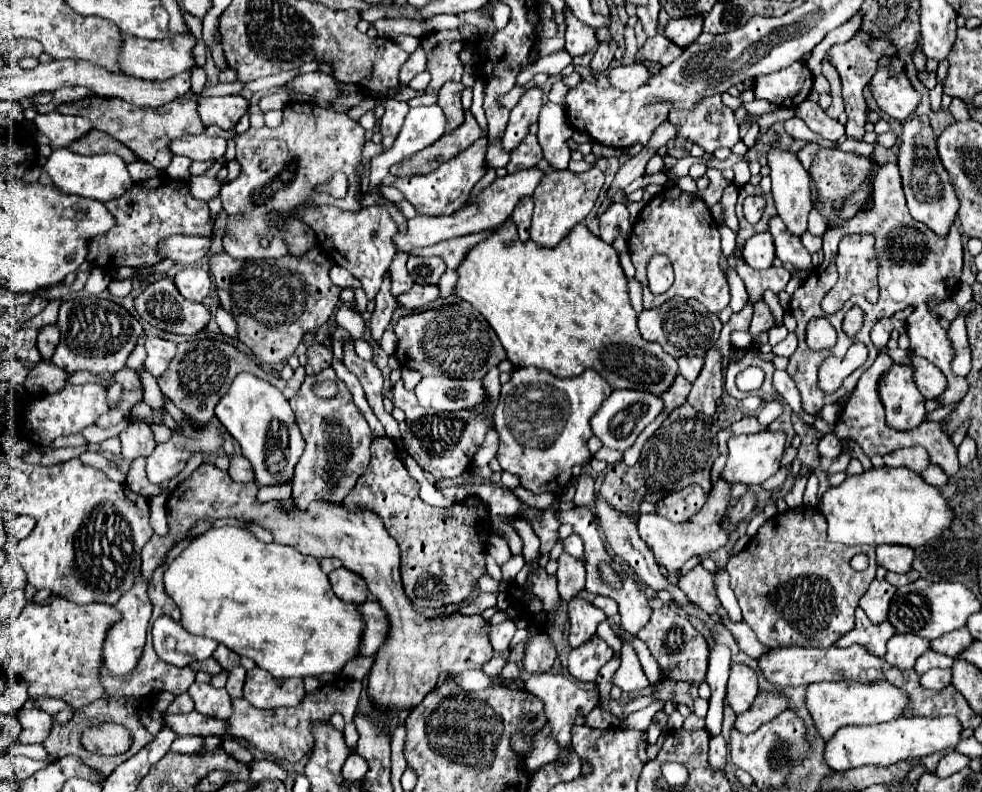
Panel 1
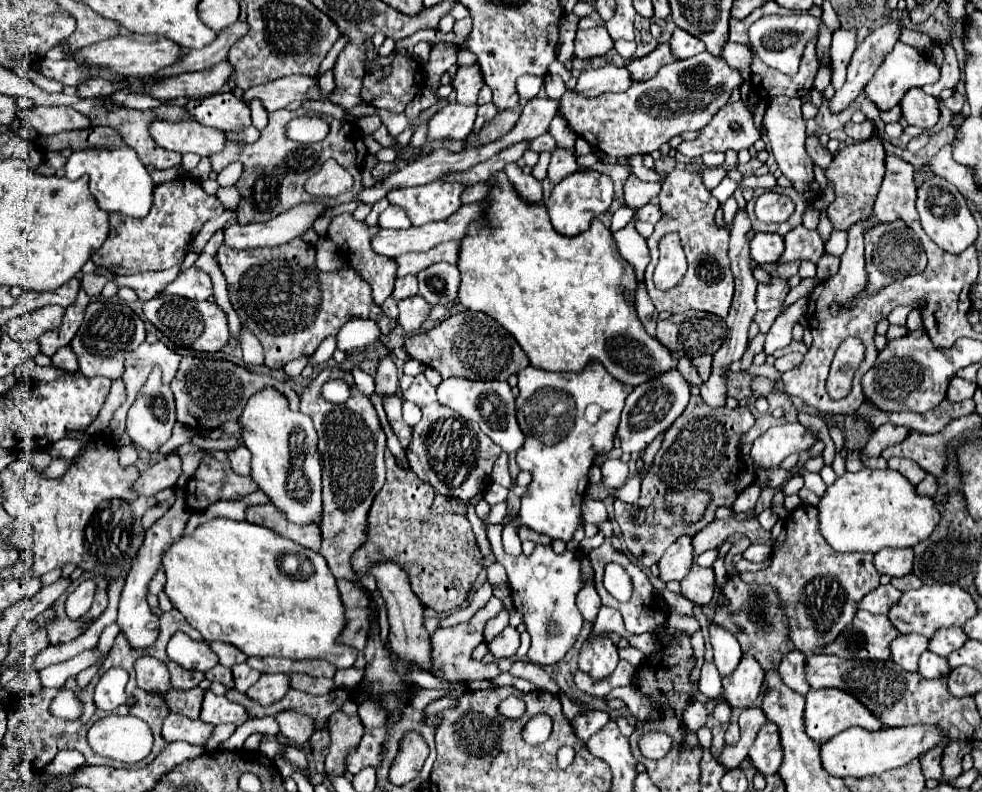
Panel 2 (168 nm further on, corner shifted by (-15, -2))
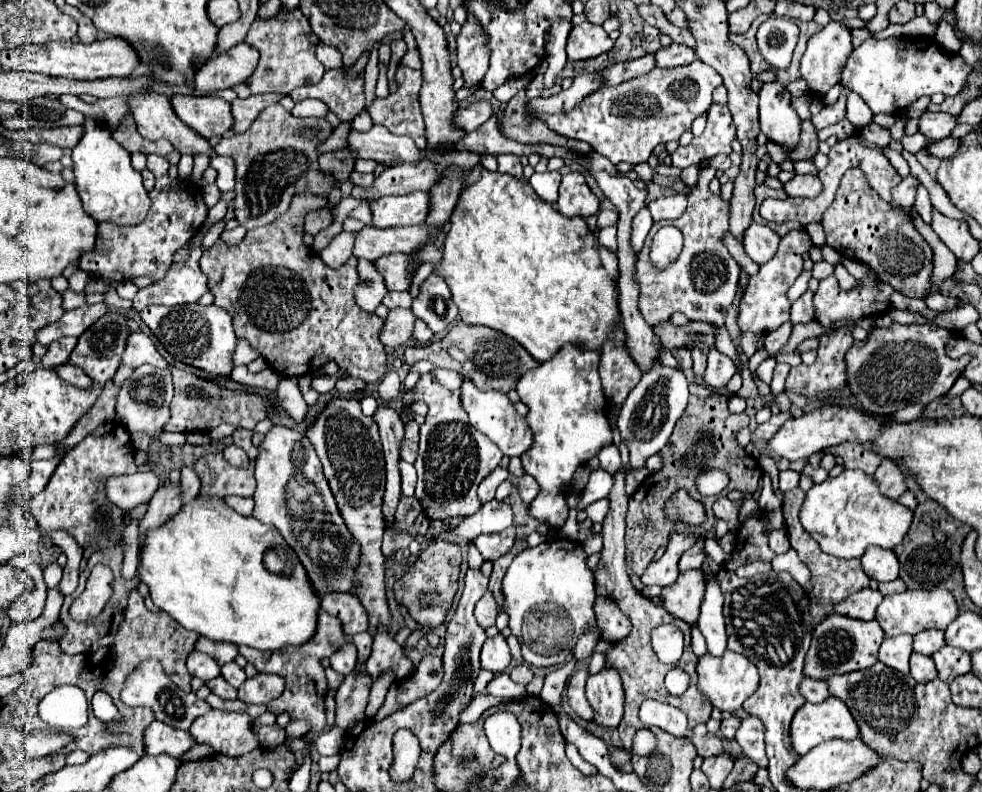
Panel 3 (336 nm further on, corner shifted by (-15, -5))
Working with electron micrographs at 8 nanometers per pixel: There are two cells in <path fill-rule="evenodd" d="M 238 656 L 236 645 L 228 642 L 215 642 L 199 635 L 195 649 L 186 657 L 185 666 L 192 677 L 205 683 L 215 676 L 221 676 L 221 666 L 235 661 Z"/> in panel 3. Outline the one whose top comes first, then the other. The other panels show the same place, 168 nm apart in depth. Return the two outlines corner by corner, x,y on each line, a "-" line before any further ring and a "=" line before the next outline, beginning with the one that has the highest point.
199,635
199,641
196,643
195,650
211,656
220,667
228,662
235,661
235,658
239,656
236,645
228,642
215,642
201,635
=
195,649
186,657
185,666
192,677
196,677
204,683
215,676
221,676
221,667
216,663
216,660

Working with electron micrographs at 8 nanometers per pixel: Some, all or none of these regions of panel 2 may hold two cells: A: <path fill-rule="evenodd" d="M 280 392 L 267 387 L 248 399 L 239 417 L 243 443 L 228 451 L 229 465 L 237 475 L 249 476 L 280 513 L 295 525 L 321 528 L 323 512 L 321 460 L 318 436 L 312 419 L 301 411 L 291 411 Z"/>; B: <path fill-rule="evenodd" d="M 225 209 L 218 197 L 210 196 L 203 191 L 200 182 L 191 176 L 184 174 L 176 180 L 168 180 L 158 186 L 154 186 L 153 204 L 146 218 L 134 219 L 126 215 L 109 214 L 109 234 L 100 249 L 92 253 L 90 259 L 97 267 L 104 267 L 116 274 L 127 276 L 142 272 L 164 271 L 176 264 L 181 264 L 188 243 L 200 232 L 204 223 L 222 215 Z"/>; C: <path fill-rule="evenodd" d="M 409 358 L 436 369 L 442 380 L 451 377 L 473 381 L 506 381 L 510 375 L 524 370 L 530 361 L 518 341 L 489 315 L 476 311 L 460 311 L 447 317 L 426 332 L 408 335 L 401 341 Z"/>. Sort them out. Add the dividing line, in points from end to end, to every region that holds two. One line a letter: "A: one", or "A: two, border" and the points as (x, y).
A: two, border (243, 443), (250, 454), (249, 476)
B: one
C: one

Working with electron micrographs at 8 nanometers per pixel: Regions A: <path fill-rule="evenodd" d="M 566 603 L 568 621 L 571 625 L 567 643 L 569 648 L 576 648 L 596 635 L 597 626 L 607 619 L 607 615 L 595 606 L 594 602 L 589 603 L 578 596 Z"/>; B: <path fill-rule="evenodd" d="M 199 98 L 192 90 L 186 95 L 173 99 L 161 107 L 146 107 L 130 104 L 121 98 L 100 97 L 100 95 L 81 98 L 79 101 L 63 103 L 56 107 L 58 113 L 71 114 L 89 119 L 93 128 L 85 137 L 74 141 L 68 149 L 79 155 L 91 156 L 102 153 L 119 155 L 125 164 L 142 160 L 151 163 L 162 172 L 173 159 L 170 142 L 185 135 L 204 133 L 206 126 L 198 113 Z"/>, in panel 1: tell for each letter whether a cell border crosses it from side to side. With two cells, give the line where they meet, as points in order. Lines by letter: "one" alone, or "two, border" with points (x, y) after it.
A: one
B: two, border (93, 128), (98, 128), (116, 138), (139, 158)

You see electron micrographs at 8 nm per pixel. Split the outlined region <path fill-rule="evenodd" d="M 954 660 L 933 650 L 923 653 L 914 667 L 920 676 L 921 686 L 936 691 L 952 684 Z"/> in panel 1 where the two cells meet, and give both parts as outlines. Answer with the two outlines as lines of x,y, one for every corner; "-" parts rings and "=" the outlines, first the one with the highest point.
929,650
926,653
923,653
921,657
917,658
914,669
917,671
917,674
921,676
923,673
926,673
926,671
933,668
952,669
954,660
954,658
=
933,668
920,676
921,686
931,690
941,690
952,684
952,669

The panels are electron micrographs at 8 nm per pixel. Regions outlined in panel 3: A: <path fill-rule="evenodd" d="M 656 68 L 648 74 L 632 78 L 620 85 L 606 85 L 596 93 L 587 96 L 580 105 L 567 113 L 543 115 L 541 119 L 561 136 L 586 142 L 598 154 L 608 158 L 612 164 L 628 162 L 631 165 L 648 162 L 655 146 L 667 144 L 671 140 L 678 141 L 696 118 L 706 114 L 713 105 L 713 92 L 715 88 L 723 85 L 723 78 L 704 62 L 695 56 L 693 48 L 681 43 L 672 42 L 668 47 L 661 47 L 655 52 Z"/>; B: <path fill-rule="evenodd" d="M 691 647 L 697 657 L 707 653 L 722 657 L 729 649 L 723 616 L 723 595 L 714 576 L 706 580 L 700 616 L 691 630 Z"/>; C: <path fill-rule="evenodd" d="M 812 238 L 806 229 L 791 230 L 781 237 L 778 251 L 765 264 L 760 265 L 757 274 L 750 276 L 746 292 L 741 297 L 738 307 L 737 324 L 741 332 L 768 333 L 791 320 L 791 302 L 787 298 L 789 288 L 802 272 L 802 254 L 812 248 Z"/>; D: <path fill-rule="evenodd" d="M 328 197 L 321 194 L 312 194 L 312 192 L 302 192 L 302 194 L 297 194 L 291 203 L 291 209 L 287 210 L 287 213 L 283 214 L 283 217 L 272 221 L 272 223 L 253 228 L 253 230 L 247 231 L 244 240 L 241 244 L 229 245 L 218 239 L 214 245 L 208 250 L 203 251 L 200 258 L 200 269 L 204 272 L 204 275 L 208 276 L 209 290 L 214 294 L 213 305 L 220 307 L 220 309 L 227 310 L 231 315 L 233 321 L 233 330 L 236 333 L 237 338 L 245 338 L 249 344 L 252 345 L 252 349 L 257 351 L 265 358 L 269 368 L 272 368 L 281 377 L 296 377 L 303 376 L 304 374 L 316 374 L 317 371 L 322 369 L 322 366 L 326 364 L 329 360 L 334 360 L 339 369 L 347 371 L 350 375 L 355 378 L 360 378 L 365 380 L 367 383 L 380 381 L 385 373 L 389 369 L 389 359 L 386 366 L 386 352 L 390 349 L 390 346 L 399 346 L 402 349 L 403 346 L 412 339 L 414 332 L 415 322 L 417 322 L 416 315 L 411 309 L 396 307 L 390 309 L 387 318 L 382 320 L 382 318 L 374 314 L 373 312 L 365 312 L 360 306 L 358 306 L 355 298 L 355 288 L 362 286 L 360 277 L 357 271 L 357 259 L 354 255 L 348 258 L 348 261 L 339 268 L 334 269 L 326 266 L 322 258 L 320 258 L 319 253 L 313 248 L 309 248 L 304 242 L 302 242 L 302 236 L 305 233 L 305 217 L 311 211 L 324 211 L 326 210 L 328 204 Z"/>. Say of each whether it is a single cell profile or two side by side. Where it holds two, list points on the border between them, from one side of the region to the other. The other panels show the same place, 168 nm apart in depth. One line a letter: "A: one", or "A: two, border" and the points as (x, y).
A: two, border (696, 59), (683, 65), (657, 67)
B: two, border (696, 624), (705, 640), (708, 652)
C: one
D: two, border (384, 320), (379, 339), (386, 349)

